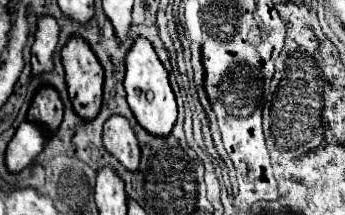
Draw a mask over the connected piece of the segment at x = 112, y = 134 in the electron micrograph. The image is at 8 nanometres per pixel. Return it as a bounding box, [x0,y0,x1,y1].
[103,115,139,171]

